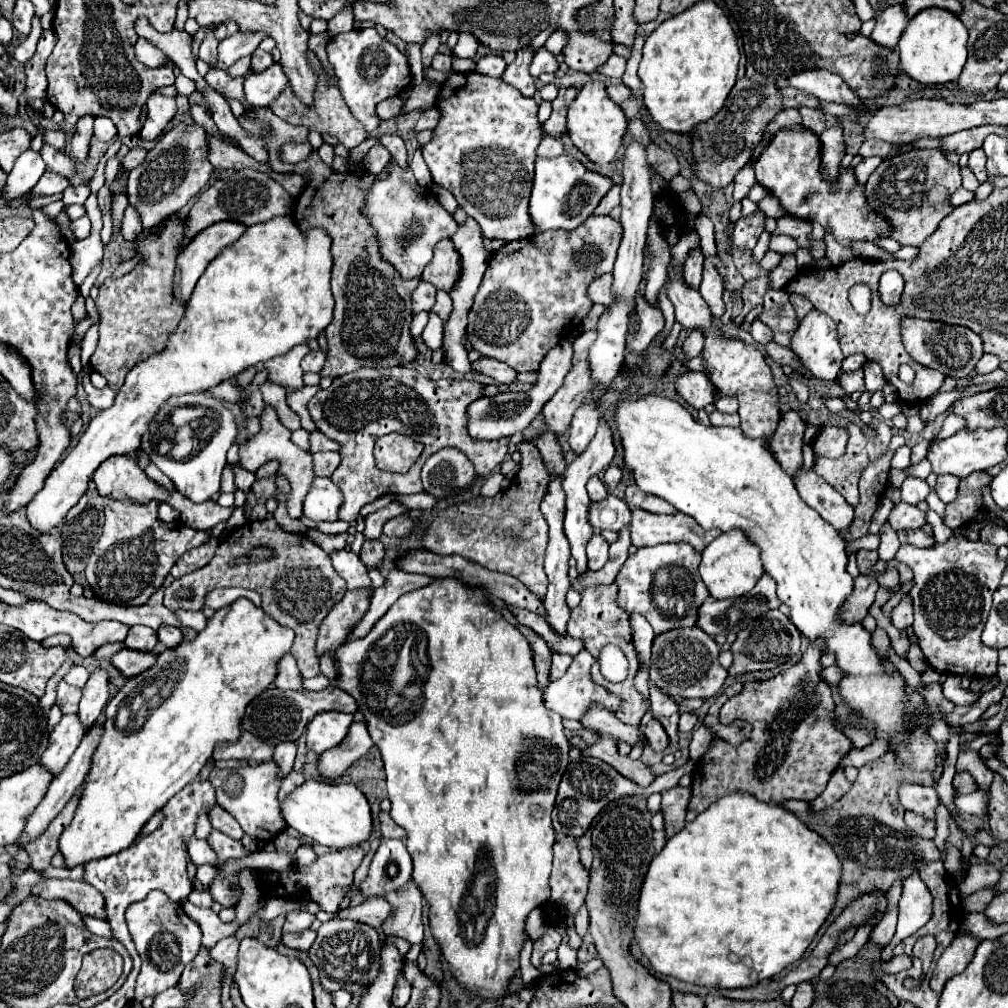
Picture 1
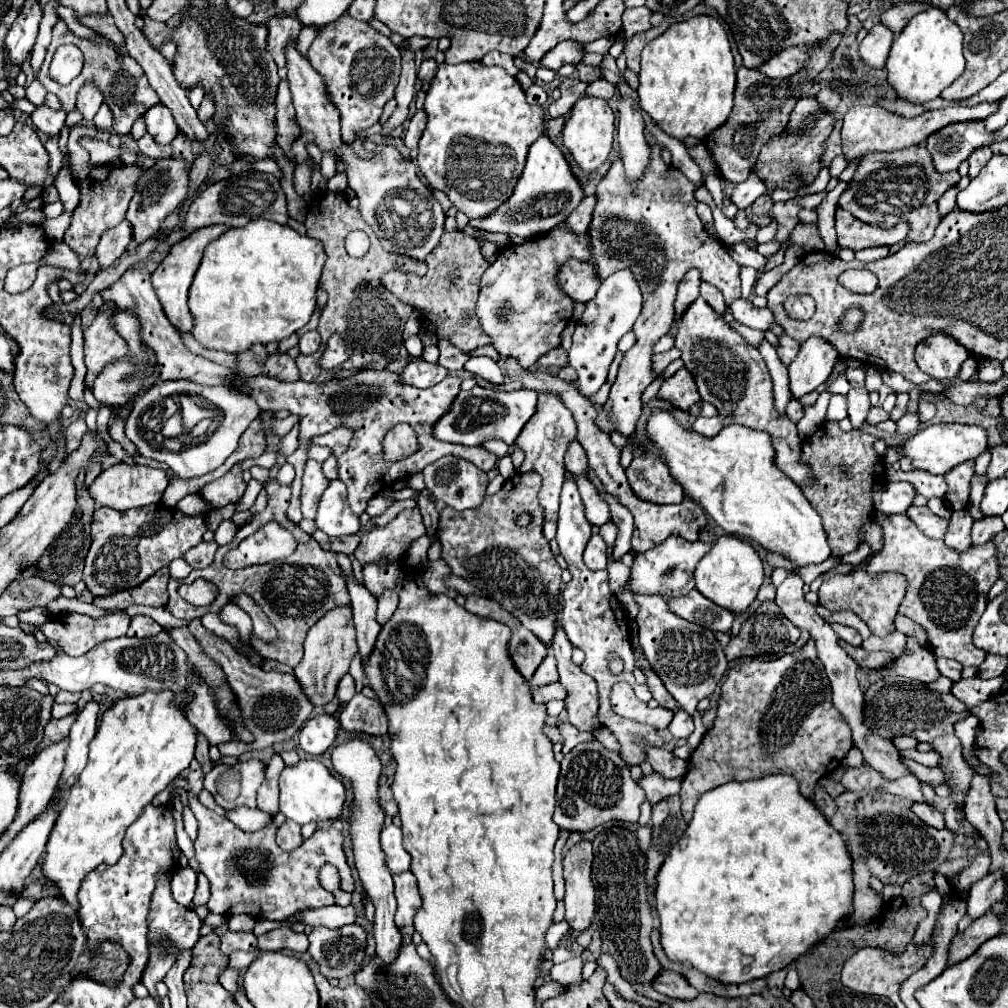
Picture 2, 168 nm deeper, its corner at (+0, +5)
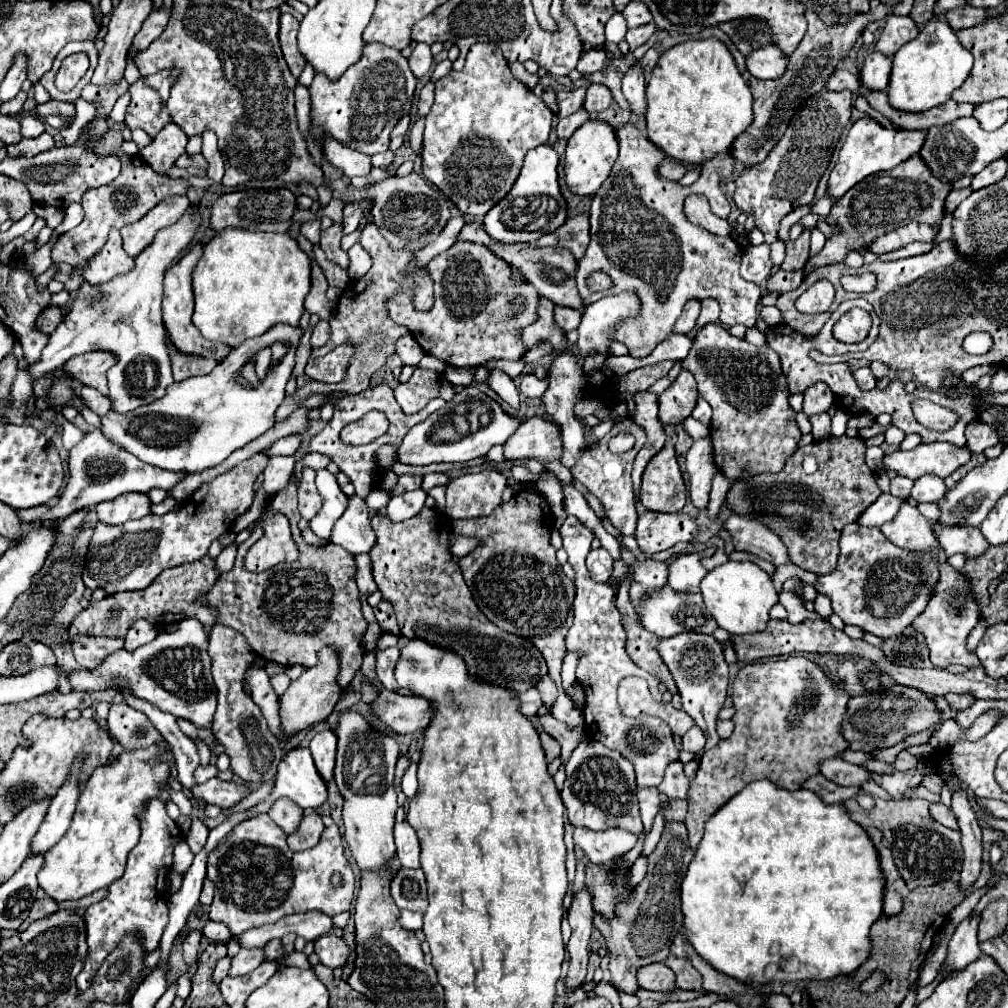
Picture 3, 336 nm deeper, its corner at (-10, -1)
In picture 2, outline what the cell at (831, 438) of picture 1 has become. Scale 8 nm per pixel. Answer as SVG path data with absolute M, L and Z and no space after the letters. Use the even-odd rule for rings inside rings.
M825 420L825 430L817 430L803 440L801 458L815 470L815 484L803 488L803 494L823 518L833 556L855 552L861 544L863 526L875 516L873 496L885 488L885 464L875 452L875 440L875 436L865 434L863 430L853 428L851 432L843 432L833 420ZM841 470L847 474L841 476Z

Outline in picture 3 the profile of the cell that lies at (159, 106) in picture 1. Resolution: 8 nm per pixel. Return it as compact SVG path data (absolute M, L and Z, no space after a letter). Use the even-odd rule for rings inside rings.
M167 124L159 136L153 140L153 144L145 146L139 156L159 174L167 174L173 166L175 160L185 154L185 146L187 146L187 136L183 134L183 130L179 130L179 126L175 124Z

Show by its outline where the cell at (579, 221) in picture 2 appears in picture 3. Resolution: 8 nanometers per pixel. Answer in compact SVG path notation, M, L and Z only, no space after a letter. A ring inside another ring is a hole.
M579 214L575 218L565 220L559 230L545 234L535 242L535 246L563 246L573 252L575 260L579 262L589 246L589 214Z

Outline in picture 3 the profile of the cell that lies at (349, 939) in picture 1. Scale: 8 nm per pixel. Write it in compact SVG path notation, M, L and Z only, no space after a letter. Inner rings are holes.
M327 934L315 940L315 954L319 956L321 964L329 968L341 968L347 960L347 946L343 938L337 938L335 934Z

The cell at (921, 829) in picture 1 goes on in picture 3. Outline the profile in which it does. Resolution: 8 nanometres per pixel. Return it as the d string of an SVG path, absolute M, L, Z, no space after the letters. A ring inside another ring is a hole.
M931 804L931 816L939 822L939 824L943 824L943 826L947 826L947 828L955 828L957 830L957 818L955 818L955 814L953 814L953 810L951 808L947 808L945 804Z

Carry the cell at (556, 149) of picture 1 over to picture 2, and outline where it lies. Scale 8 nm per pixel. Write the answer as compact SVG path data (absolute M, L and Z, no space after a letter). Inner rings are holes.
M559 116L559 118L551 118L547 120L547 136L553 140L559 136L559 132L563 130L563 124L565 124L565 118Z

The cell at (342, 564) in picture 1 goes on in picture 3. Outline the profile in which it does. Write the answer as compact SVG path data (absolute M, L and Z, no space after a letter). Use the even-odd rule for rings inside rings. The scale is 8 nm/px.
M399 646L377 652L377 676L379 676L381 684L393 692L399 690L399 684L395 682L395 676L393 676L397 662L399 662Z

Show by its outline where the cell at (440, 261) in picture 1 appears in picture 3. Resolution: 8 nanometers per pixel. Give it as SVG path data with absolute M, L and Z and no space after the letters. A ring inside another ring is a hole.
M455 242L449 250L437 254L425 270L435 290L435 304L431 310L417 312L411 292L399 292L387 302L393 322L407 326L425 354L455 368L479 368L497 358L523 358L527 346L519 342L519 330L535 322L539 304L539 292L529 282L511 282L511 268L485 246L473 242ZM517 294L525 294L527 304L519 314L513 314L510 302Z

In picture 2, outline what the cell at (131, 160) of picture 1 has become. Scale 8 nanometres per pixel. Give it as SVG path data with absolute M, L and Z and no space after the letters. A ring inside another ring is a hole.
M145 134L139 142L137 142L137 146L139 146L139 152L143 154L143 156L149 156L149 158L165 158L165 156L171 156L173 152L171 152L171 146L157 146L157 142L149 136L149 134Z

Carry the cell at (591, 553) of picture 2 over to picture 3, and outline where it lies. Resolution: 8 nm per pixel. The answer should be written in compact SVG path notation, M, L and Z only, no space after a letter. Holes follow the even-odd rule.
M605 548L591 550L587 556L587 570L595 582L607 582L613 570L613 558Z

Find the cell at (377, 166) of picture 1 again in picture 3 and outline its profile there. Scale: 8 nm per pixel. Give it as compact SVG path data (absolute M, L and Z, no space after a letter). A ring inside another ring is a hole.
M415 44L413 46L413 54L409 58L411 72L417 78L421 78L421 76L425 76L431 70L431 64L433 64L433 54L431 54L429 46L427 44Z

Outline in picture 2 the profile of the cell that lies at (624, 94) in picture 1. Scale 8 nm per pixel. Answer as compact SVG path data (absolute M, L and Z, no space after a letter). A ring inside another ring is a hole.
M599 78L599 80L591 82L591 84L587 86L587 90L585 90L585 94L597 96L597 98L603 98L603 100L611 100L615 92L617 92L617 86L611 84L611 82L607 82L605 78Z

